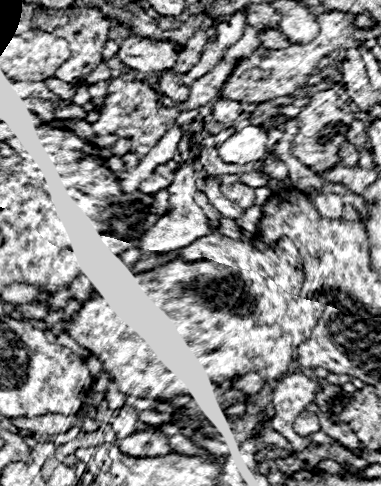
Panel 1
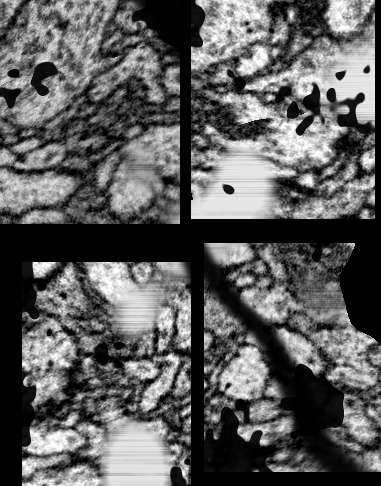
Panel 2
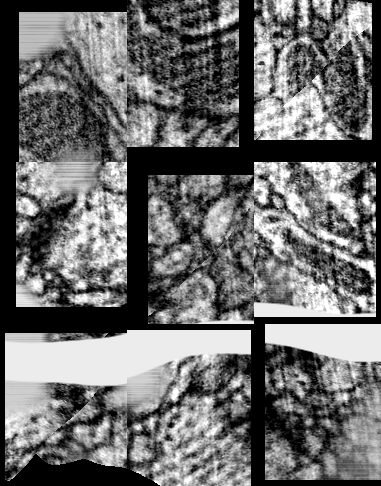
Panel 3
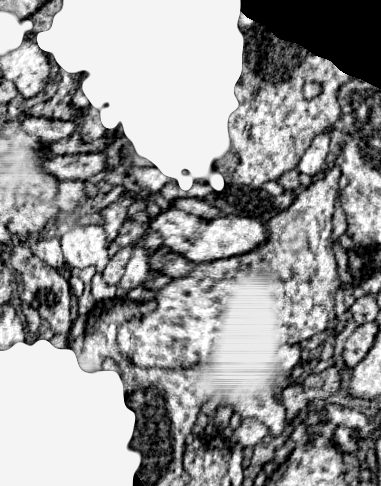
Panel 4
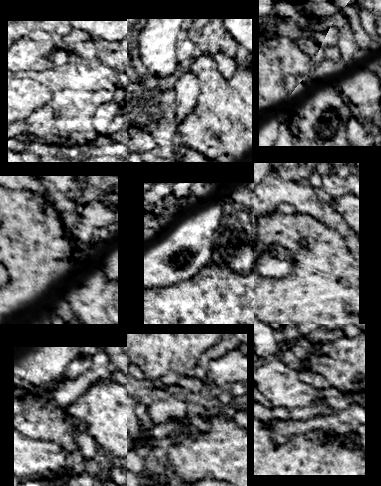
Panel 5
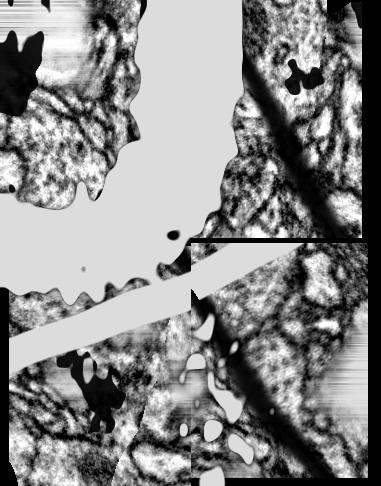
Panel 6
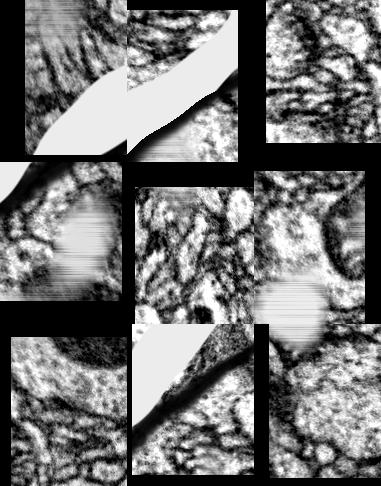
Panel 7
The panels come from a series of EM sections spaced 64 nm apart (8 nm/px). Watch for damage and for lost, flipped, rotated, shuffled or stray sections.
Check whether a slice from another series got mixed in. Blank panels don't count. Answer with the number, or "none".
3

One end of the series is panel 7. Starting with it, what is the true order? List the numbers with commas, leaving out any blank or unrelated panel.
7, 1, 4, 2, 6, 5

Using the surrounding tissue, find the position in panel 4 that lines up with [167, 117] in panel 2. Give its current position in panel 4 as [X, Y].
[291, 434]

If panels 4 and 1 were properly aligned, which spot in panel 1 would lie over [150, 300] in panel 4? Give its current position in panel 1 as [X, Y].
[255, 242]

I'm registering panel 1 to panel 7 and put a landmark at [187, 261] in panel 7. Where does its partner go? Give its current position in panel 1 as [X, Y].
[359, 87]

